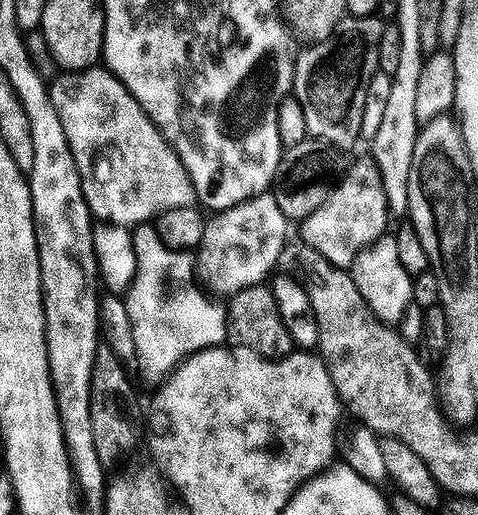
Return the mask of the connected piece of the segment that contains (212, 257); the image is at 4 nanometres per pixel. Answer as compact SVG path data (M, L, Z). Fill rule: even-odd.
M251 198L225 212L214 214L208 220L204 239L195 255L197 256L196 282L204 292L220 298L231 297L253 287L260 279L263 279L263 273L250 269L241 257L257 255L257 253L261 251L259 251L259 237L255 231L255 200ZM237 231L251 231L251 233L241 233L245 237L237 237L239 235ZM233 239L239 239L239 247L249 247L249 249L231 249L230 247L237 247L237 241Z

